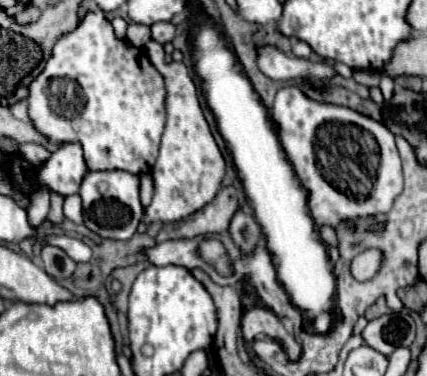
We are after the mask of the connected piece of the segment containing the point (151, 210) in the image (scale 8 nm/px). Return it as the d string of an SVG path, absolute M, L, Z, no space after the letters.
M153 39L145 43L145 53L165 81L167 121L165 121L165 131L161 137L159 157L151 169L153 201L145 209L143 221L147 225L153 221L173 223L173 221L185 219L187 215L199 211L217 195L217 191L221 189L223 175L225 175L225 161L221 157L221 151L199 107L197 89L195 89L189 69L177 61L165 63L163 47L155 43Z

